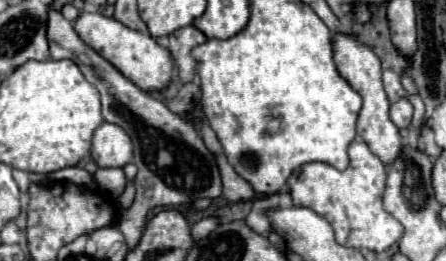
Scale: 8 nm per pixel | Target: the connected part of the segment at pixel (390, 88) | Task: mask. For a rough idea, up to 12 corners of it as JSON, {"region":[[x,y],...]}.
{"region":[[383,71],[383,85],[391,103],[405,97],[401,77]]}

